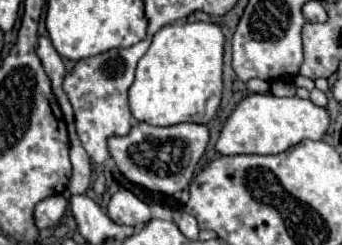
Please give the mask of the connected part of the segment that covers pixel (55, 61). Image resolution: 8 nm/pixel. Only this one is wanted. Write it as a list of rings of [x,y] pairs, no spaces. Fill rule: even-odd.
[[[40,37],[38,41],[38,47],[36,47],[36,55],[40,57],[48,77],[52,79],[52,91],[60,103],[60,109],[64,113],[66,119],[72,119],[72,107],[70,107],[70,101],[62,89],[62,81],[64,81],[64,75],[66,75],[66,69],[64,69],[64,63],[62,63],[62,57],[58,55],[58,51],[54,49],[52,41],[48,37]]]

